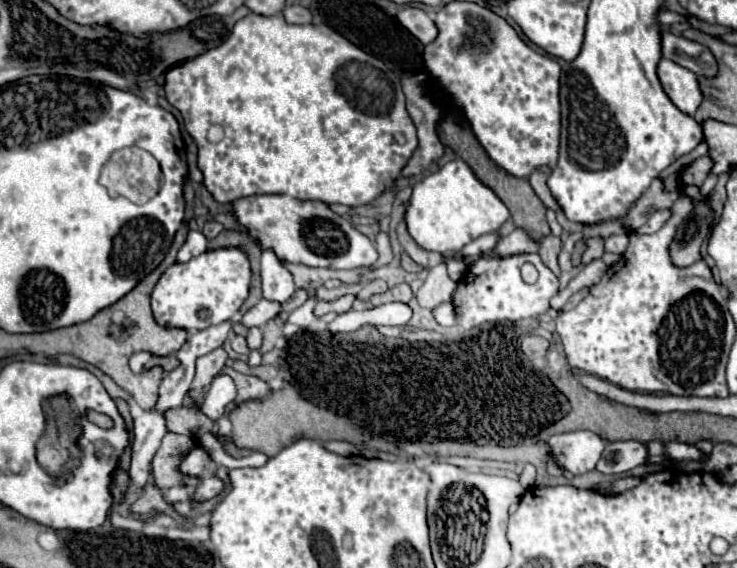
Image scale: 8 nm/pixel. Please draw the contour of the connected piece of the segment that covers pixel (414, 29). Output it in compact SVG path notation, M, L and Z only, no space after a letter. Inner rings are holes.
M403 6L395 18L399 20L399 24L403 28L407 28L421 44L429 44L433 42L433 38L437 36L437 28L435 22L431 20L431 16L419 8L413 6Z

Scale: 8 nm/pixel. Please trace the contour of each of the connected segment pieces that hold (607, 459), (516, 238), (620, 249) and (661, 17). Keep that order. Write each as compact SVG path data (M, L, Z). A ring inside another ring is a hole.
M617 440L607 442L601 460L597 462L597 470L603 474L623 474L633 470L635 466L645 464L649 458L647 444L637 440Z
M518 230L511 232L505 239L501 239L494 252L501 257L507 257L509 255L523 254L523 253L534 253L539 249L539 242L535 242L525 232L525 230ZM529 243L530 249L527 250L527 244Z
M609 236L605 240L605 250L613 254L623 254L627 250L627 244L629 244L627 236Z
M661 10L661 12L657 14L657 20L659 20L659 24L669 26L669 24L685 22L686 18L682 14L676 12L667 12L667 10Z

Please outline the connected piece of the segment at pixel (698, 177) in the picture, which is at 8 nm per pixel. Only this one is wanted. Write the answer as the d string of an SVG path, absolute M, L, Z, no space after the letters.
M707 156L697 158L695 162L691 162L691 164L683 170L683 174L681 174L681 182L683 182L683 186L687 186L687 184L701 186L703 180L707 178L709 170L711 170L711 160L709 160Z

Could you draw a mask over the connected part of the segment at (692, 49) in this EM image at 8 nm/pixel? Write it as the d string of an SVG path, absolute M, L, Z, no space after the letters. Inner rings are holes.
M661 32L661 54L663 58L673 60L695 74L711 76L715 72L715 60L705 46L671 32Z

